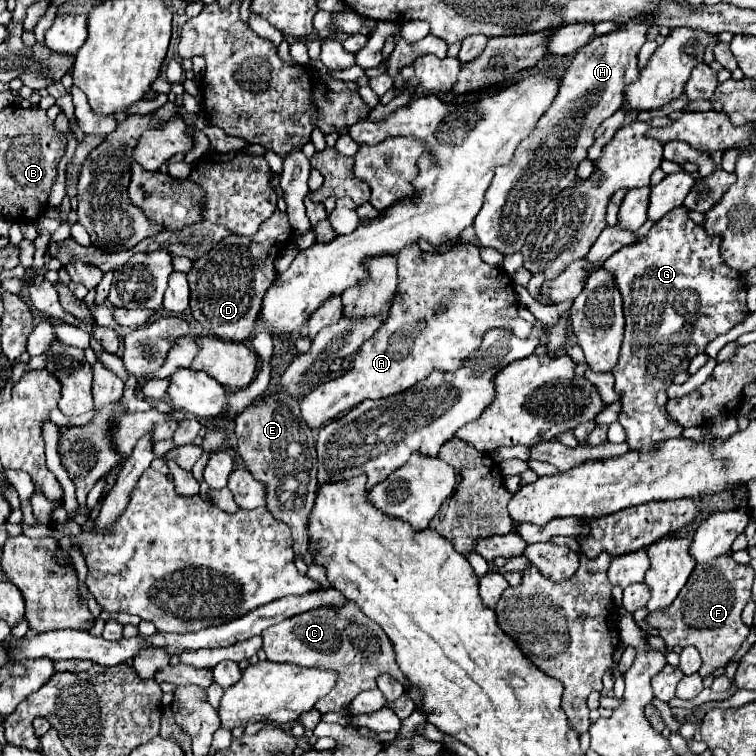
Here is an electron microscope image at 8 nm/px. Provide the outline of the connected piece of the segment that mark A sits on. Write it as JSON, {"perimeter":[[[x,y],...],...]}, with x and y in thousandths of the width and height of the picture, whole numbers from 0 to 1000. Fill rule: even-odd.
{"perimeter":[[[545,321],[526,335],[526,390],[513,425],[476,459],[463,491],[399,528],[399,552],[410,565],[426,565],[481,528],[505,528],[542,515],[574,488],[603,491],[635,459],[638,443],[653,433],[677,438],[688,433],[688,446],[698,446],[704,438],[704,430],[685,419],[680,372],[672,361],[640,348],[630,324],[569,337]]]}

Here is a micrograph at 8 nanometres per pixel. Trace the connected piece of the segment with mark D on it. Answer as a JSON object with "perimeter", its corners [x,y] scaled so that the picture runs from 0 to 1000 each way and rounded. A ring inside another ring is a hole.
{"perimeter":[[[362,279],[362,284],[352,290],[336,311],[304,311],[275,337],[257,345],[257,356],[249,361],[251,411],[278,443],[310,448],[312,454],[323,454],[333,446],[341,411],[347,409],[347,390],[365,366],[362,343],[378,327],[378,321],[384,321],[384,311],[386,300],[378,282]]]}

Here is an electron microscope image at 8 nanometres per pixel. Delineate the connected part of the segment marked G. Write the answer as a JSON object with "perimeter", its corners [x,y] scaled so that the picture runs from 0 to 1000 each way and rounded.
{"perimeter":[[[894,274],[868,292],[854,313],[823,327],[799,345],[799,356],[812,361],[825,396],[828,435],[820,475],[810,496],[815,499],[815,517],[823,520],[817,560],[825,565],[831,575],[828,586],[839,597],[860,597],[873,583],[902,578],[902,565],[881,546],[881,515],[889,509],[892,496],[910,488],[915,472],[931,467],[939,451],[963,440],[992,414],[987,411],[987,374],[976,358],[955,348],[950,324],[950,316],[934,311],[934,306],[907,284],[905,274]]]}

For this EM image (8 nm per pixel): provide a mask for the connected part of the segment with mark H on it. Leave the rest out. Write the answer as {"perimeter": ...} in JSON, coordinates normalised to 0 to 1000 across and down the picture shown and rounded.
{"perimeter":[[[841,22],[828,33],[828,38],[794,46],[759,73],[722,152],[712,157],[706,173],[685,192],[680,213],[656,224],[651,245],[640,258],[640,271],[627,290],[635,324],[651,327],[664,337],[688,332],[696,306],[701,308],[706,303],[706,292],[717,276],[733,263],[733,258],[738,258],[738,253],[762,242],[762,221],[775,210],[775,197],[786,189],[786,173],[799,157],[820,144],[825,115],[844,104],[847,91],[841,89],[841,73],[854,57],[860,30],[852,28],[857,25],[862,22]]]}

